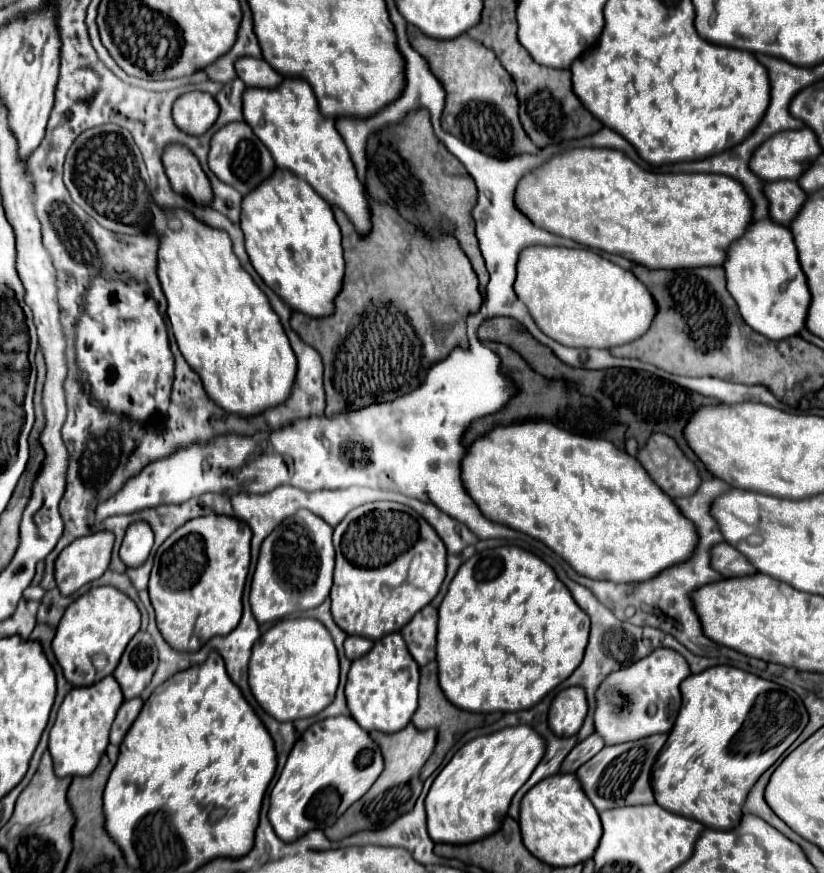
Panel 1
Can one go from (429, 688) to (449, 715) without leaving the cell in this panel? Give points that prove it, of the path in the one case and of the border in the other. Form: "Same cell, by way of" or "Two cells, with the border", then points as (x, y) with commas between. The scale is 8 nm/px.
Same cell, by way of (441, 702)

